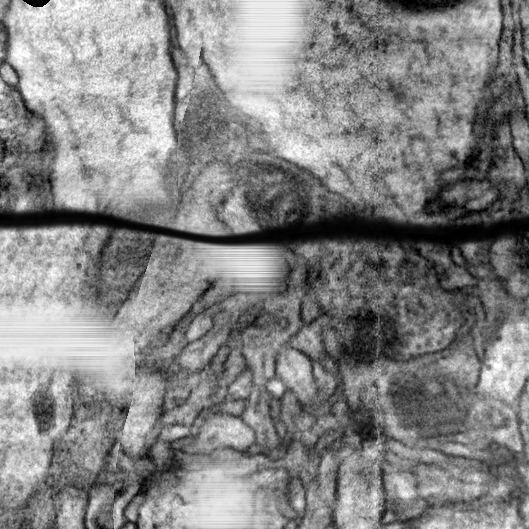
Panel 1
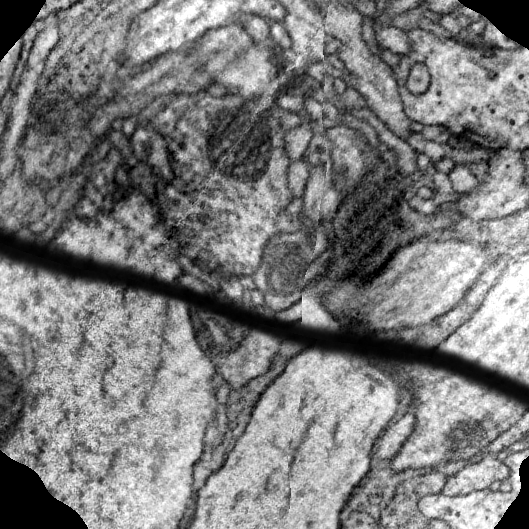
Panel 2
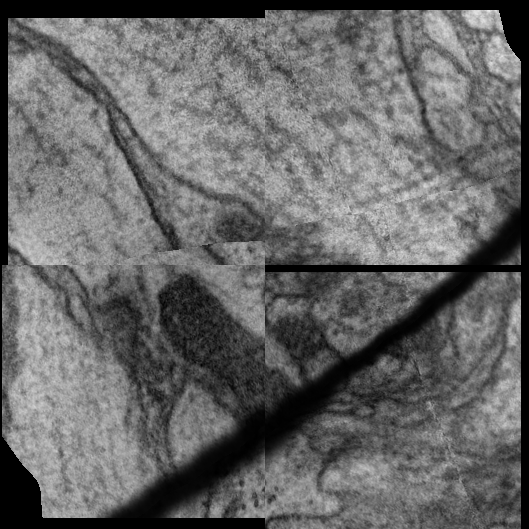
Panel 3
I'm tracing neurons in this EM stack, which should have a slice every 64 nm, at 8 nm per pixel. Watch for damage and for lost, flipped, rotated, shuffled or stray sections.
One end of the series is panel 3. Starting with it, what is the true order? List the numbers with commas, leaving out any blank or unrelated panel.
3, 2, 1

